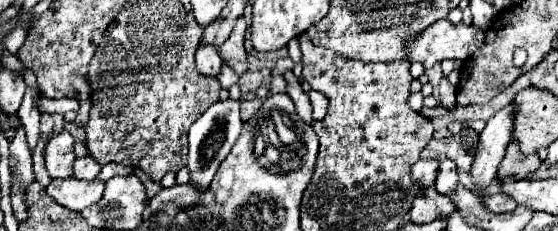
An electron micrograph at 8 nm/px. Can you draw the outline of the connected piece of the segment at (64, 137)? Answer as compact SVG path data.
M67 129L57 133L57 137L49 137L49 145L45 145L45 167L51 179L65 179L71 175L71 165L75 161L73 153L73 137Z

